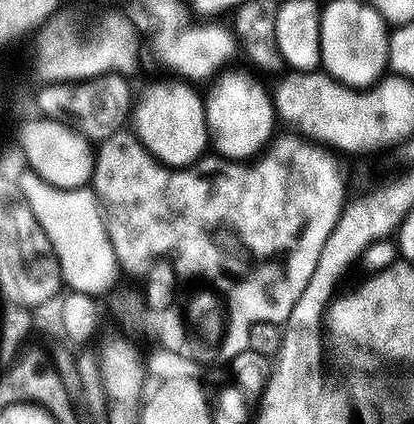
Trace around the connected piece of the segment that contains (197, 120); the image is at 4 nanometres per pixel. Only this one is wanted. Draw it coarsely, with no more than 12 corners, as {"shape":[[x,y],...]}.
{"shape":[[161,82],[136,99],[137,139],[164,166],[206,153],[202,95]]}

